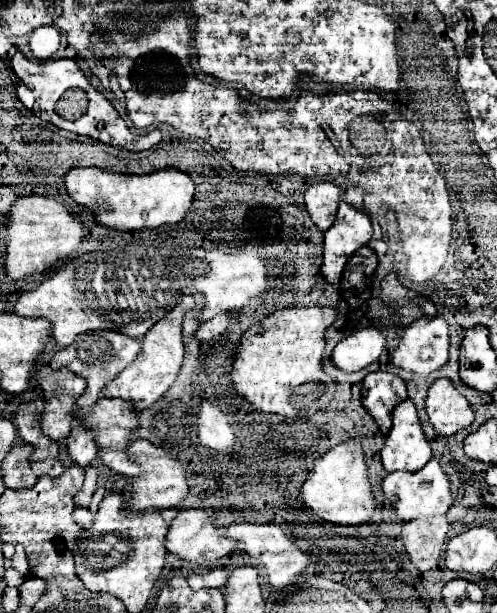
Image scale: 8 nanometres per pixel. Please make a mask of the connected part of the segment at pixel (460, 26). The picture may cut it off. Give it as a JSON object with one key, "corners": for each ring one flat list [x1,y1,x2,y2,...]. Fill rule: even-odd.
{"corners":[[457,16,459,20,455,21,455,26,451,28,452,31,449,31,448,36,455,45,457,54,465,49,465,43,469,38,469,35,466,32,467,19,463,16]]}

